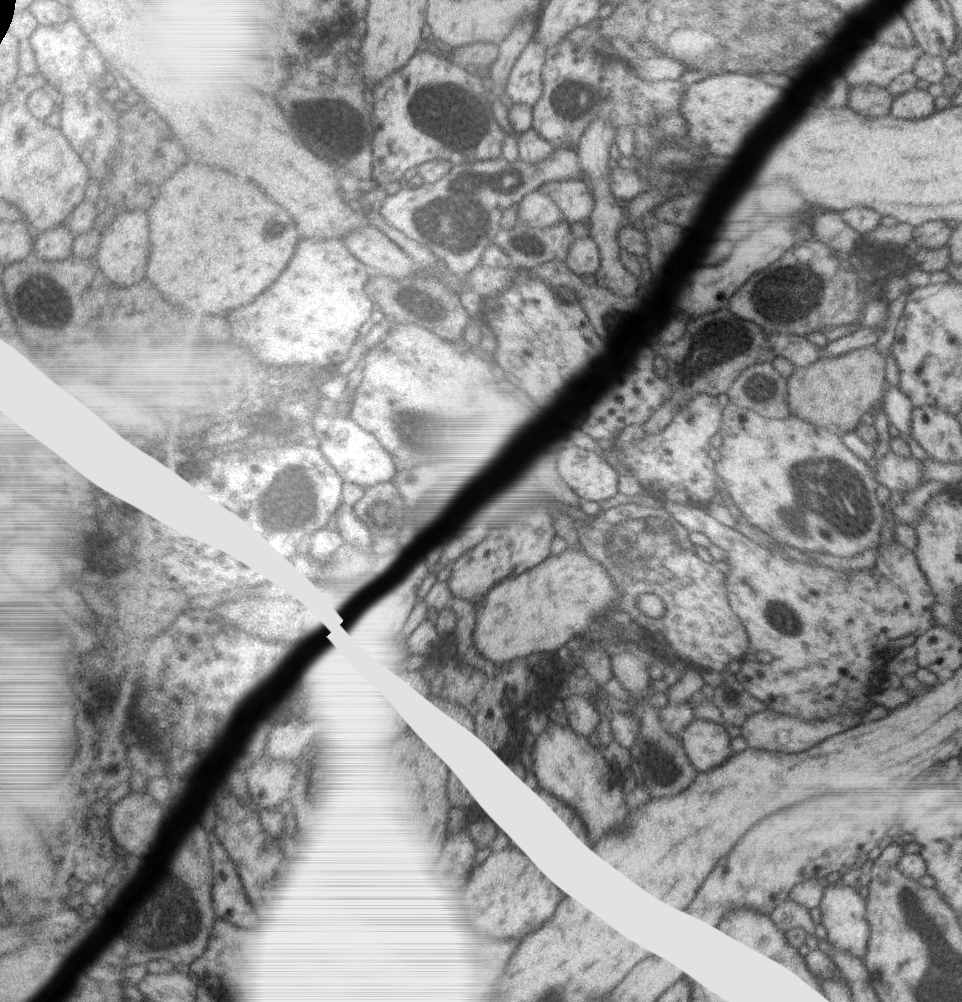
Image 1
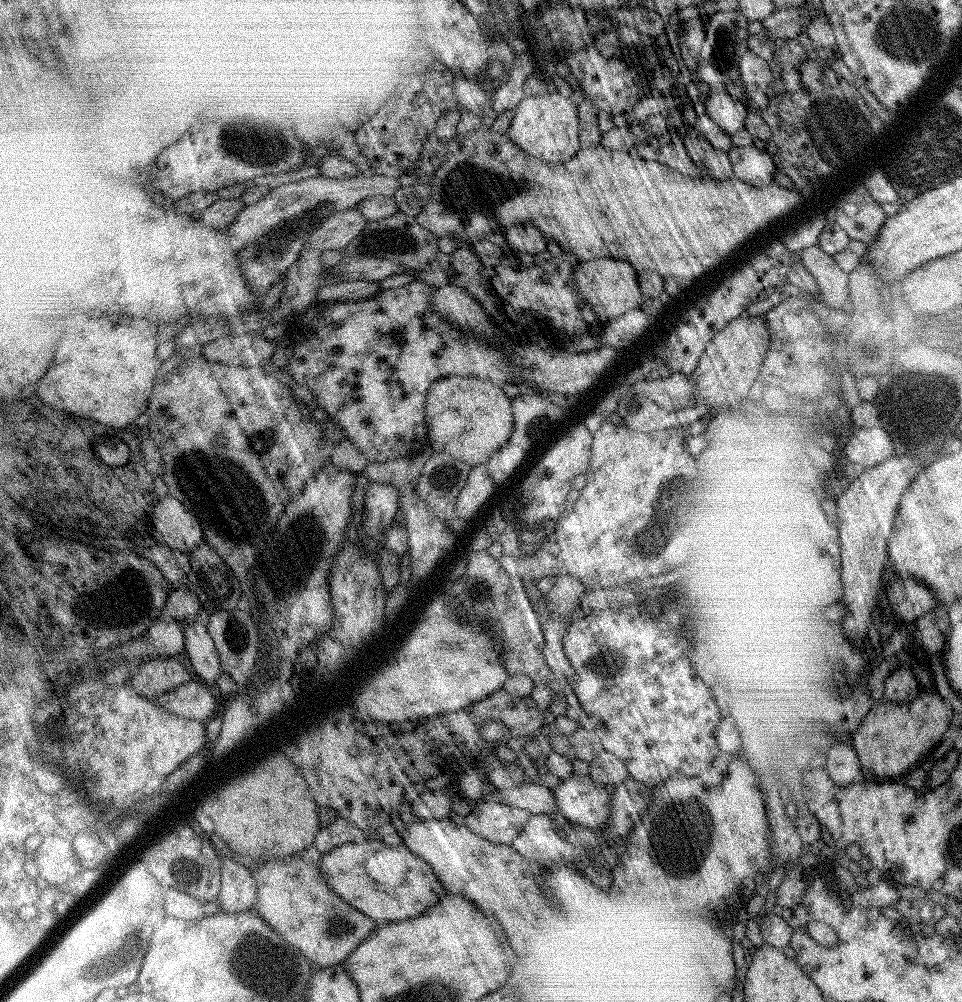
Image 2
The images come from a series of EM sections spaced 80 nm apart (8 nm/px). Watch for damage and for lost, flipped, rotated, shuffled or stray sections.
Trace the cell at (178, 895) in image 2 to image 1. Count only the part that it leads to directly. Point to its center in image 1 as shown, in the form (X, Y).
(232, 902)

